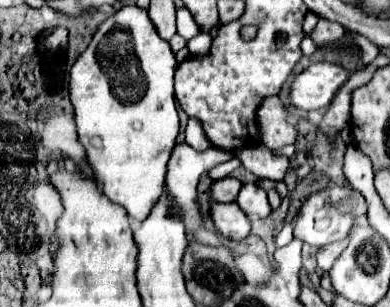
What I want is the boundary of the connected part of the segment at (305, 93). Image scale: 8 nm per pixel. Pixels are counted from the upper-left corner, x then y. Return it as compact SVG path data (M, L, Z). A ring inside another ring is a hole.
M311 64L295 78L291 86L291 100L297 108L307 112L327 108L347 78L349 70L339 64Z

